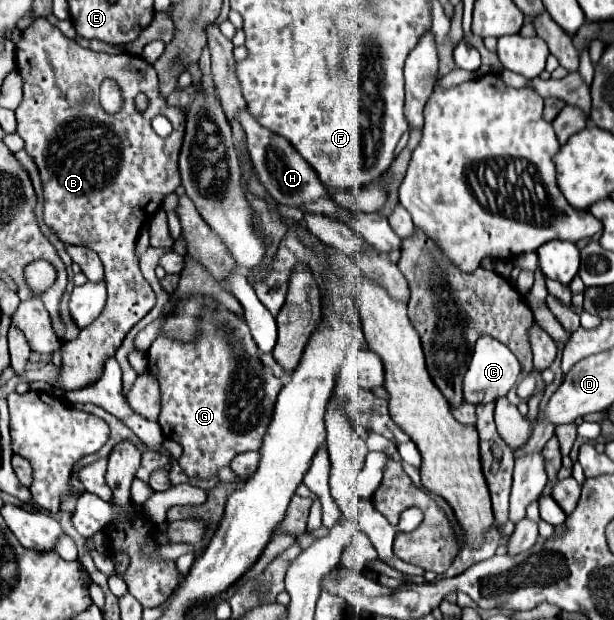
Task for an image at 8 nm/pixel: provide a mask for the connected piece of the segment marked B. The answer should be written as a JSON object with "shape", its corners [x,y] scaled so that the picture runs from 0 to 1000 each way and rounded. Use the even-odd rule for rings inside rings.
{"shape":[[[73,27],[60,31],[31,63],[28,69],[28,115],[41,134],[41,153],[34,169],[28,173],[28,215],[41,227],[41,240],[57,256],[70,305],[73,305],[73,360],[96,379],[106,395],[135,395],[161,408],[168,431],[171,431],[171,453],[174,453],[174,492],[164,508],[142,524],[132,540],[116,550],[103,553],[99,560],[99,595],[93,608],[93,627],[132,627],[155,611],[161,611],[168,598],[168,585],[174,576],[187,569],[197,556],[207,534],[236,511],[246,495],[252,492],[252,473],[246,460],[226,437],[226,424],[220,418],[220,392],[226,382],[230,366],[239,353],[256,344],[269,315],[282,311],[292,292],[288,253],[301,221],[301,173],[279,173],[272,160],[259,147],[259,124],[246,102],[239,102],[226,89],[213,85],[155,85],[148,79],[132,76],[122,63],[106,60],[90,40],[83,40]],[[168,127],[187,127],[200,147],[200,176],[187,185],[178,185],[161,169],[161,137]],[[223,150],[239,150],[243,173],[226,179],[220,173]],[[252,185],[269,185],[282,198],[282,215],[275,221],[259,221],[249,205],[246,192]]]}

